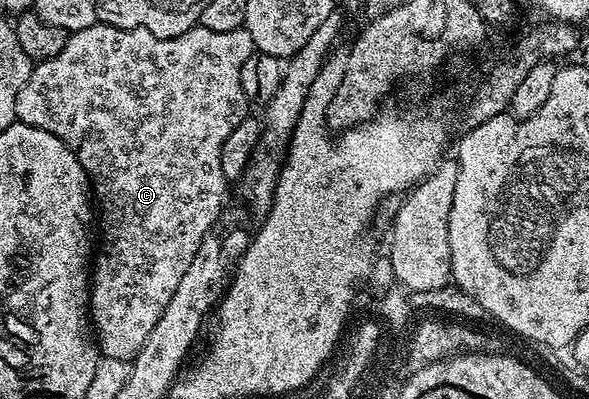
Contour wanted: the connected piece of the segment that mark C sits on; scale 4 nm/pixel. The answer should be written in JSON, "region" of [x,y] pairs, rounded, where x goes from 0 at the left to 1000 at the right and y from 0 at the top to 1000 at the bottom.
{"region":[[[163,58],[119,85],[110,118],[90,138],[90,148],[65,155],[54,170],[42,218],[36,218],[29,238],[27,296],[46,313],[70,318],[70,328],[83,328],[83,338],[97,338],[97,348],[104,348],[104,358],[124,378],[131,409],[138,409],[154,459],[158,504],[165,516],[165,632],[154,674],[151,805],[175,895],[217,910],[229,902],[246,870],[246,850],[253,850],[253,830],[267,820],[267,799],[273,799],[280,769],[287,769],[294,729],[301,729],[321,659],[328,659],[328,639],[334,639],[334,619],[341,619],[341,604],[380,531],[379,501],[385,494],[389,459],[375,429],[375,358],[382,358],[396,318],[402,318],[402,308],[421,291],[423,256],[416,228],[409,228],[409,168],[416,168],[416,148],[423,148],[423,138],[431,130],[435,120],[430,98],[413,68],[396,78],[358,78],[333,68],[299,93],[273,98],[244,73],[200,73]]]}

